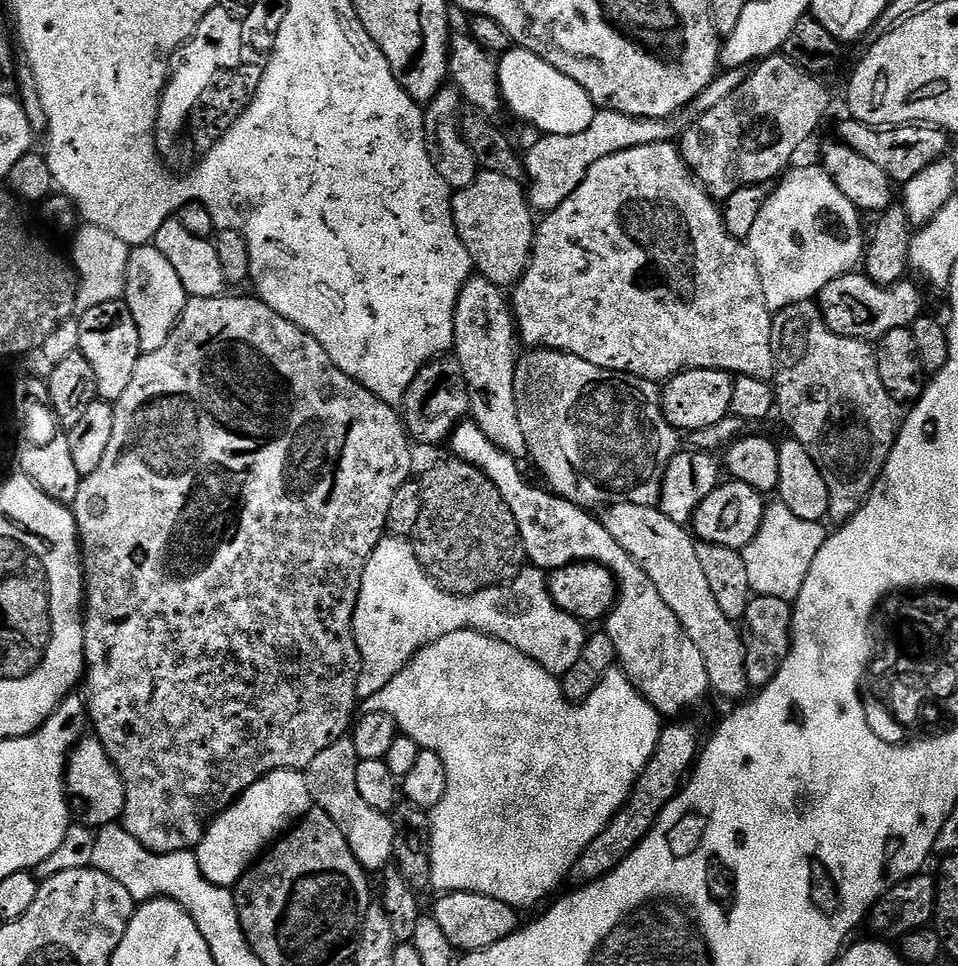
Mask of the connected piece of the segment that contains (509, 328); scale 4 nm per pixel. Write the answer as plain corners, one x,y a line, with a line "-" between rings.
476,274
462,286
454,314
456,342
454,355
466,374
470,390
470,416
476,425
500,448
501,453
512,458
528,456
526,438
516,417
514,398
514,370
518,359
518,329
505,293
491,284
485,276

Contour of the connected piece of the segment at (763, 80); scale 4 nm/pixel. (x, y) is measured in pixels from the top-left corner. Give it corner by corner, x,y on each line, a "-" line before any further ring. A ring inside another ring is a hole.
783,54
768,56
745,75
744,81
738,90
734,90
734,94
730,94
730,98
718,102
714,110
699,113
695,117
696,121
683,129
678,140
682,158
713,200
726,201
730,194
734,194
734,190
742,190
748,184
775,181
793,163
791,160
795,158
796,151
819,130
832,104
832,96
820,80
823,79
819,75
800,68

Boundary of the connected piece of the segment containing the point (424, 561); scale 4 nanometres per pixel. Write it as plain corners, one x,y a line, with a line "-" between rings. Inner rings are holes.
447,458
420,480
422,514
411,534
412,549
429,576
455,596
505,584
525,567
524,543
506,498
475,464

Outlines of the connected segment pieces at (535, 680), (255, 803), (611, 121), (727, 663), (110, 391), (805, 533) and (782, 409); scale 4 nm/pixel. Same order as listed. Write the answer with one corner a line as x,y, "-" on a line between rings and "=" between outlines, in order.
463,628
454,634
446,634
446,638
438,638
438,642
427,644
394,679
386,682
382,690
378,690
378,694
371,696
366,704
373,712
390,714
390,718
394,718
397,729
403,735
413,739
421,750
438,754
438,758
442,758
442,763
446,766
446,794
442,802
438,802
438,806
430,813
431,887
440,894
486,894
490,898
498,898
498,902
506,902
517,910
532,908
539,900
547,901
547,896
563,880
569,879
574,862
578,862
578,858
587,850
590,842
594,842
594,838
598,838
598,834
606,830
608,823
616,817
618,810
632,795
636,780
643,774
646,762
650,762
658,746
662,727
660,713
648,705
648,701
637,692
623,671
607,672
600,685
587,698
573,702
564,696
561,681
551,676
542,666
538,666
538,662
526,658
526,654
514,650
514,646
506,646
506,642
495,640
493,636
481,632
472,632
469,628
=
285,770
263,776
215,817
204,832
202,842
194,850
202,874
214,882
214,886
232,888
248,873
261,853
303,820
312,807
312,795
303,771
=
600,110
594,122
590,122
582,134
541,135
540,141
529,150
528,156
526,152
523,157
528,203
537,213
553,212
562,206
562,202
566,202
566,198
570,198
570,194
574,194
574,190
578,190
594,162
602,162
602,158
610,158
610,154
618,154
634,146
671,141
681,131
682,124
678,121
676,118
638,118
621,112
=
614,504
603,513
602,522
606,530
610,530
614,542
618,542
618,546
622,546
622,550
626,550
642,570
646,570
646,578
654,582
658,594
662,594
662,602
674,610
674,618
682,622
682,630
686,630
686,634
690,634
690,642
698,646
698,654
702,654
702,662
706,662
709,689
724,700
743,701
750,692
744,638
733,620
722,614
710,591
702,562
698,562
697,541
693,533
685,525
666,518
666,514
656,506
=
121,298
103,302
92,310
86,310
79,317
79,321
80,346
78,351
94,368
94,375
97,378
97,397
115,402
118,398
122,398
126,386
130,386
134,378
134,370
142,355
134,314
130,314
130,306
=
769,503
764,510
762,526
758,526
758,534
754,534
751,542
742,549
753,593
796,601
802,582
806,582
806,574
810,574
810,566
814,566
814,558
818,558
818,550
822,550
829,538
829,529
824,527
821,522
805,522
796,517
784,504
=
811,300
794,302
783,308
781,312
775,313
772,317
772,349
774,350
774,362
776,363
776,374
774,377
774,391
776,393
776,408
778,416
784,419
784,424
789,428
791,439
796,440
802,446
806,446
806,454
814,458
814,466
822,470
822,478
826,478
826,490
830,490
830,506
828,507
827,519
833,520
833,525
844,524
868,501
868,495
872,492
873,486
878,482
886,462
890,458
890,450
896,445
896,433
898,431
898,416
892,413
894,401
890,394
886,394
886,386
882,386
882,378
878,378
878,362
873,345
866,340
855,340
849,336
839,336
826,326
826,322
820,313
819,303

